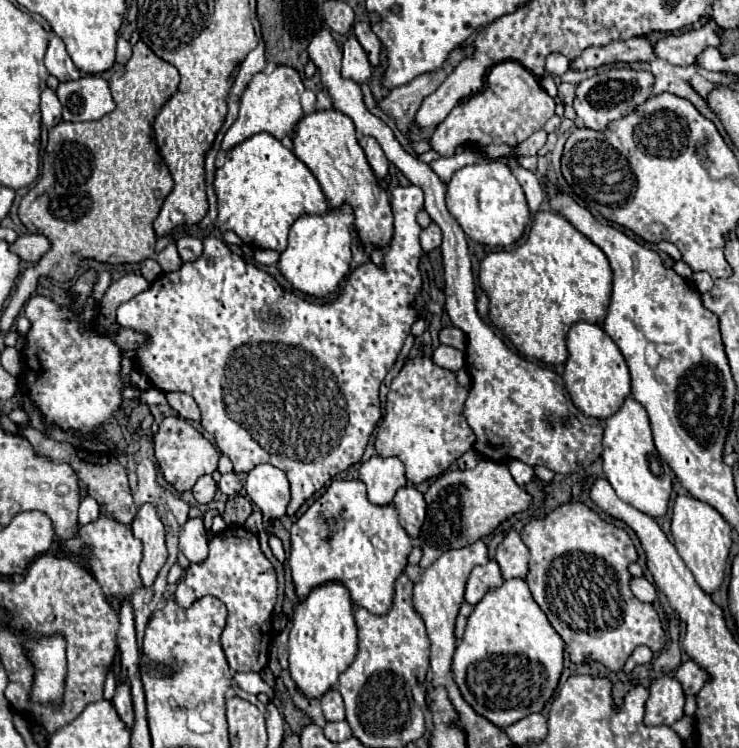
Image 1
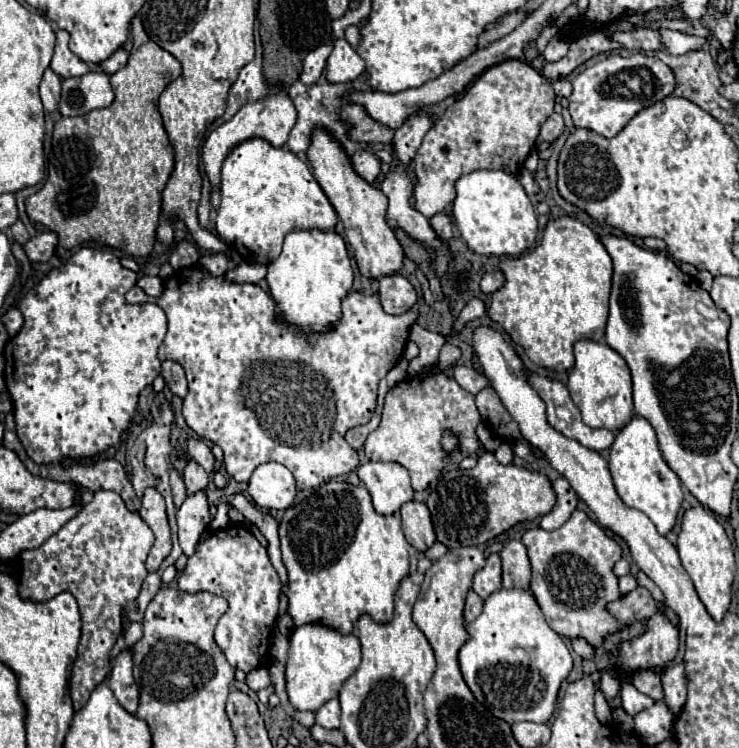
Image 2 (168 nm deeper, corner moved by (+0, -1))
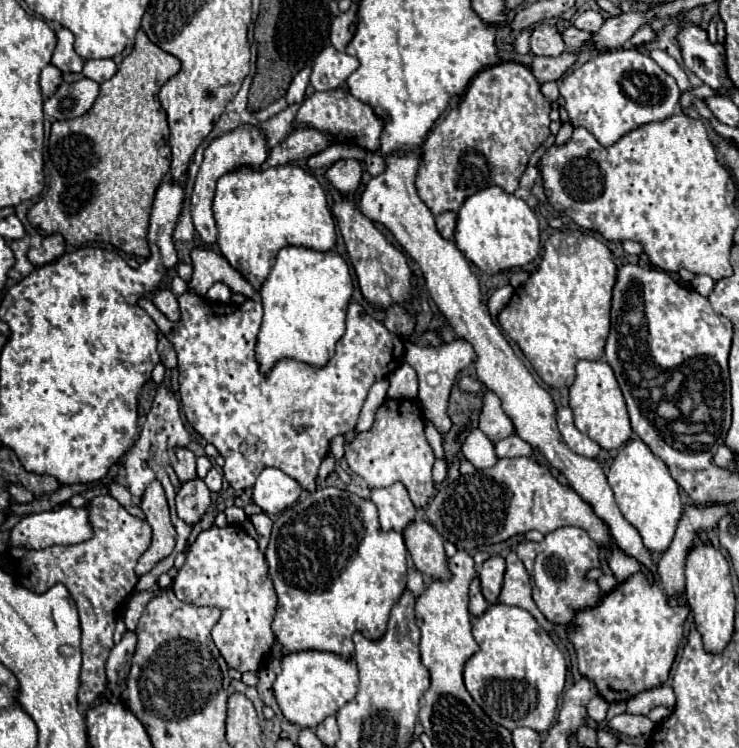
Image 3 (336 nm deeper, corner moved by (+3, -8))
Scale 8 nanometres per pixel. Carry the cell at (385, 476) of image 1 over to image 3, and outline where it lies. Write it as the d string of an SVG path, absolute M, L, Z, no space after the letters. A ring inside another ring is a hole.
M396 482L388 488L374 488L370 492L370 500L378 508L380 526L384 530L402 532L416 516L416 508L402 482Z

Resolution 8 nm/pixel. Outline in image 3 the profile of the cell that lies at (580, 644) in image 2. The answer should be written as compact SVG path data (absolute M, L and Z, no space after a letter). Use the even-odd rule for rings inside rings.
M510 552L506 556L506 574L504 574L504 584L502 584L498 602L510 604L510 606L520 606L520 608L528 610L548 634L554 634L554 624L550 624L544 618L544 614L536 608L536 604L532 600L530 576L528 576L524 564L518 560L516 552Z

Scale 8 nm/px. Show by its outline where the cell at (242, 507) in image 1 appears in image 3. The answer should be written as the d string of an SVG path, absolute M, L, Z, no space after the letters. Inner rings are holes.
M254 514L254 516L250 516L250 522L254 524L254 528L256 528L256 532L258 532L258 546L260 546L260 550L264 552L266 546L268 546L268 540L270 540L272 520L270 520L266 514Z

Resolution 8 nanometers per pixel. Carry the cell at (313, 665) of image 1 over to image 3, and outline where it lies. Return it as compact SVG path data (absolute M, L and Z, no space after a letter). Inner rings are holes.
M302 650L282 658L282 672L274 682L274 696L284 718L300 728L316 728L326 716L336 714L358 688L358 668L352 658L332 652Z

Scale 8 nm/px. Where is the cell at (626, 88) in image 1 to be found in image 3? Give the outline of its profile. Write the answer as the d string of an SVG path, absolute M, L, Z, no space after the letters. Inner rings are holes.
M612 50L612 52L598 54L596 58L590 58L578 70L564 76L558 82L558 86L560 86L562 98L566 100L566 110L568 110L572 126L582 126L588 132L592 132L594 138L602 146L612 146L624 134L628 134L630 130L634 130L642 124L664 120L664 118L672 116L678 106L678 100L680 100L680 88L678 88L676 80L672 76L668 76L648 54L642 54L638 50Z

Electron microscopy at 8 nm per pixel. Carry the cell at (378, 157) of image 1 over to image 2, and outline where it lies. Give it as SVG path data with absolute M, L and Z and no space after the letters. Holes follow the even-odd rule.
M357 151L357 153L351 157L351 165L353 165L355 173L357 173L359 177L363 177L365 181L369 181L369 183L373 183L375 177L379 175L379 171L381 171L379 159L377 159L375 155L371 155L369 151Z

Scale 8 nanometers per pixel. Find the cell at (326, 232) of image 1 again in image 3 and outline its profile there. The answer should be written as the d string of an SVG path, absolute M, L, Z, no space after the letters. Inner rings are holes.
M304 246L282 248L276 256L270 276L260 288L262 306L264 306L264 320L256 344L256 358L260 362L260 370L268 372L274 366L274 362L278 362L278 358L294 358L312 366L324 366L334 356L336 342L344 336L344 318L352 298L352 290L354 286L352 286L350 268L338 252L334 250L318 252Z

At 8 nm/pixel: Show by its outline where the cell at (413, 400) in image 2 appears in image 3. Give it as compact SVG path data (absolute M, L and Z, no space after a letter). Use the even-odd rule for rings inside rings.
M386 400L378 412L372 428L356 436L356 440L346 446L344 454L348 466L362 476L370 488L390 486L402 482L414 502L414 506L426 506L434 496L432 464L436 460L426 436L424 436L424 418L418 400Z

